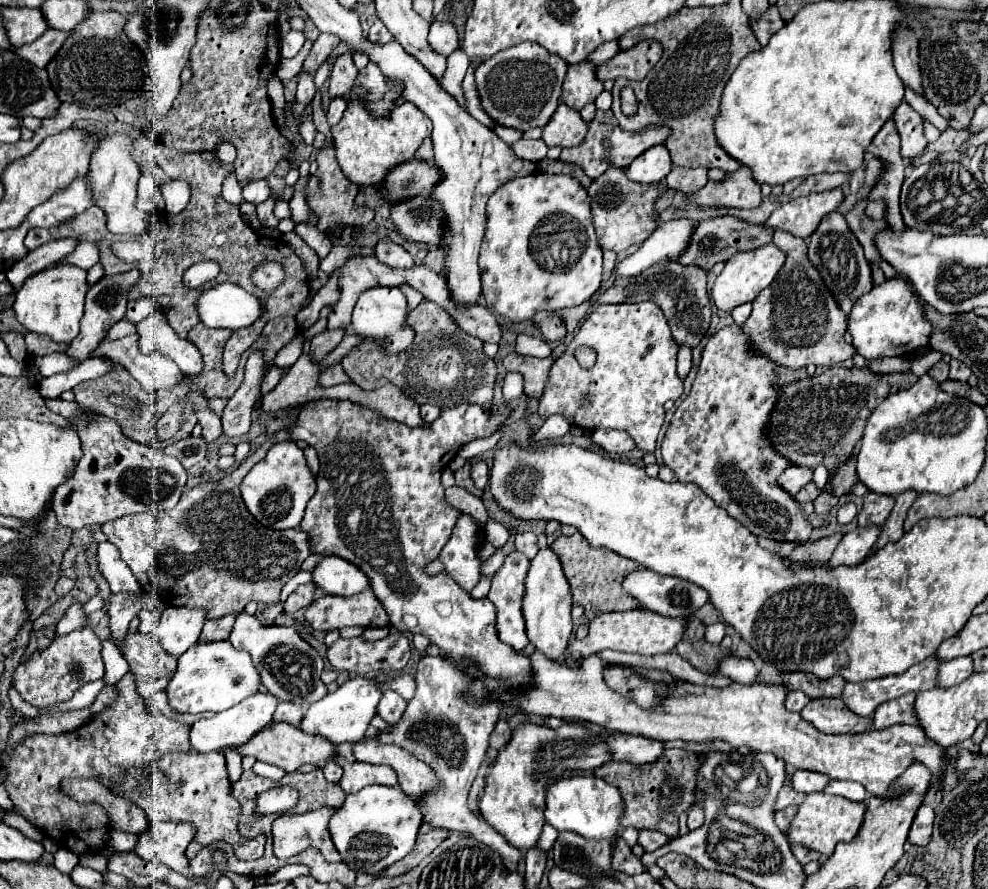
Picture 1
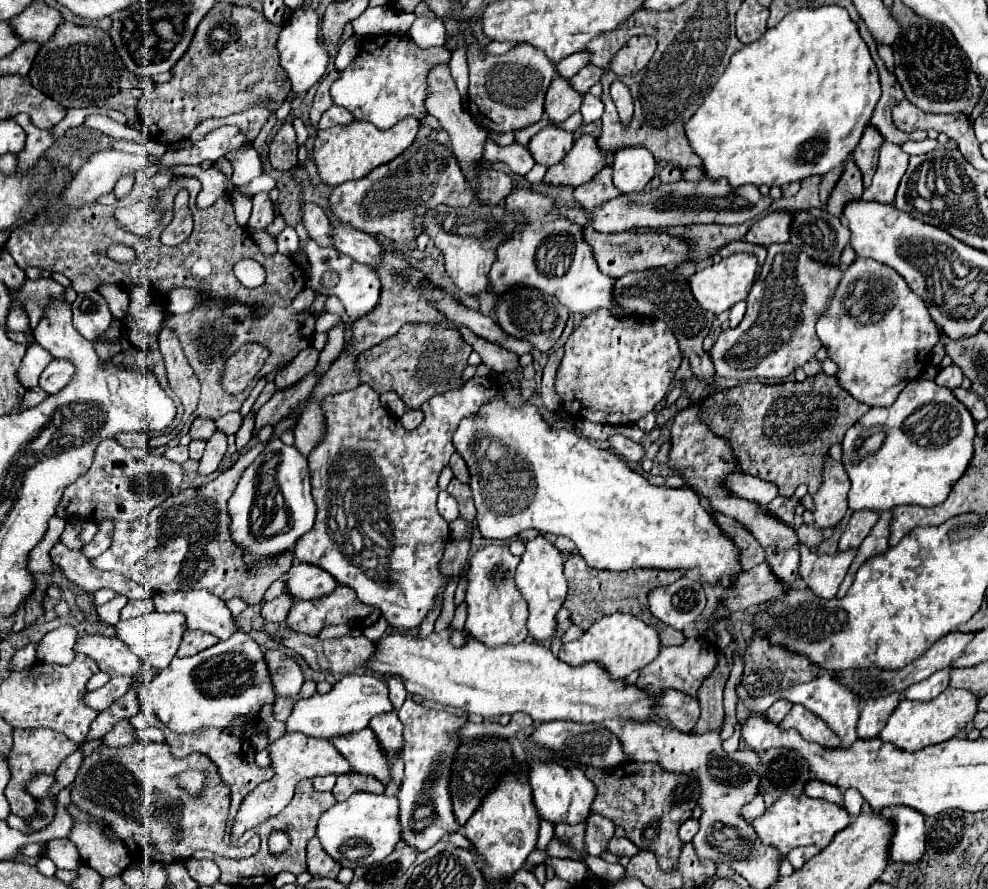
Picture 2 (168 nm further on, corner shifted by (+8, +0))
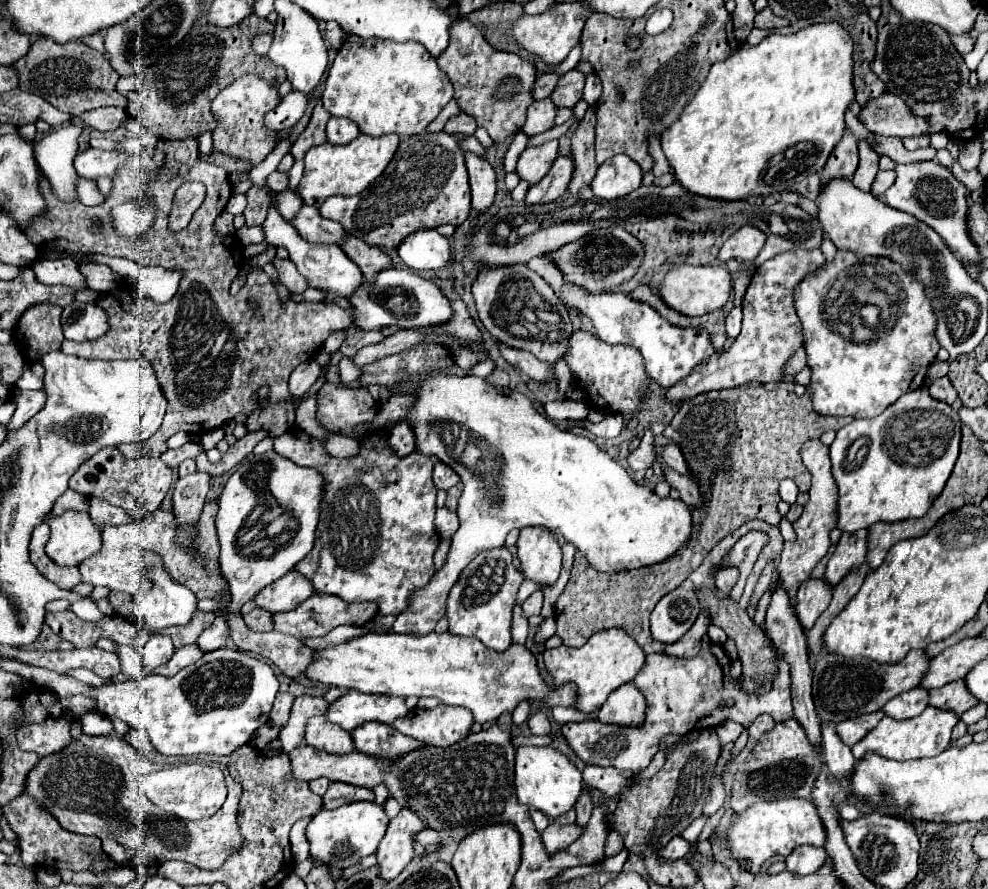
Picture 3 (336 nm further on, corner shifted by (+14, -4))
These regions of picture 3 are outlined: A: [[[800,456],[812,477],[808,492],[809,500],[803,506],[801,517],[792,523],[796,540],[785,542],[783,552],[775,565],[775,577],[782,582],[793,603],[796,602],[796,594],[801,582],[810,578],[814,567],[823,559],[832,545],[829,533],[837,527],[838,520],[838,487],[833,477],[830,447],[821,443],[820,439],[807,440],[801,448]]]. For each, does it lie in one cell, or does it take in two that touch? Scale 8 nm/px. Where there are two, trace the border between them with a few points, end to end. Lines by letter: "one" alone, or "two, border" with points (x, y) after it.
A: one

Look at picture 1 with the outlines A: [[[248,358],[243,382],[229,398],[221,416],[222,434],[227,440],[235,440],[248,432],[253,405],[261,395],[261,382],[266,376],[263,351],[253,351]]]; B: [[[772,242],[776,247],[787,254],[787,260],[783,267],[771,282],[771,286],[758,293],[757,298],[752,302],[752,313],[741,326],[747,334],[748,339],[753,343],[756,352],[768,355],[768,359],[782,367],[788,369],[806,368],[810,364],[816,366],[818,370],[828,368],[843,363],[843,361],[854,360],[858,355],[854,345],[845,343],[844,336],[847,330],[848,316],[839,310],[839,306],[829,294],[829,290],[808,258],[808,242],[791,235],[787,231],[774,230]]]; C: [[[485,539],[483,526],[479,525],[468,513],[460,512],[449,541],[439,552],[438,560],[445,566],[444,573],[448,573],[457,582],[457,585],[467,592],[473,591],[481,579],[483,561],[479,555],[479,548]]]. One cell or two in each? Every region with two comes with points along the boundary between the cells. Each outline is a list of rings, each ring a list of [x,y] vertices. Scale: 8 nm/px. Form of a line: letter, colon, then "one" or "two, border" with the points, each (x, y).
A: one
B: one
C: one

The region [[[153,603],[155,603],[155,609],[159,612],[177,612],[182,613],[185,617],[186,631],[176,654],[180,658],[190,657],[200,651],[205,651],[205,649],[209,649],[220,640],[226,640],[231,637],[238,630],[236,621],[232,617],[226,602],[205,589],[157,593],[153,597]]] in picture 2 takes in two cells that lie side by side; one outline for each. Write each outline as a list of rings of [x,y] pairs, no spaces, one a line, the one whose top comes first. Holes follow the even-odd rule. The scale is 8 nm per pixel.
[[[205,589],[157,593],[153,603],[159,612],[182,613],[186,628],[211,633],[219,640],[238,630],[226,602]]]
[[[186,628],[176,656],[183,658],[196,655],[196,653],[209,649],[219,641],[218,637],[211,633]]]

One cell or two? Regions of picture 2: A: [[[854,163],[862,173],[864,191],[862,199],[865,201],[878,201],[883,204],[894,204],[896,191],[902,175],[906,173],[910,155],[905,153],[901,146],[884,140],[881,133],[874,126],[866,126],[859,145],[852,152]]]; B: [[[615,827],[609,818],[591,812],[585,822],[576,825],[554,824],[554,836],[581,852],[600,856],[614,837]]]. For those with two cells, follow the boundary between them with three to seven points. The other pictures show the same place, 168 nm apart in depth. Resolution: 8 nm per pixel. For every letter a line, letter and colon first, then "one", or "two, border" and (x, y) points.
A: two, border (883, 139), (877, 151), (875, 172), (871, 177), (870, 184), (864, 188)
B: two, border (584, 822), (583, 844), (586, 851)

